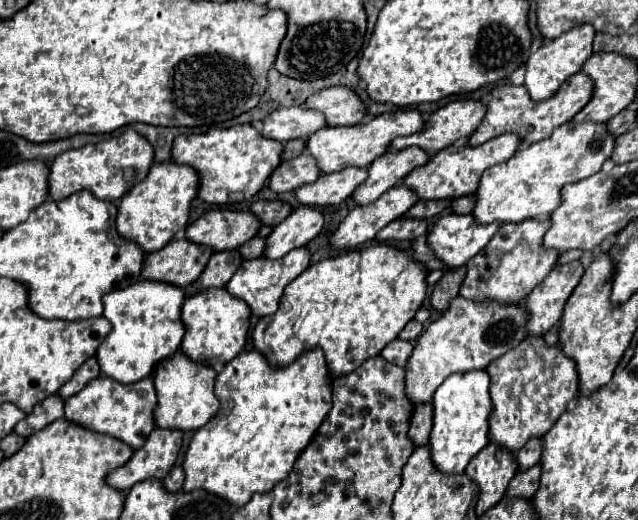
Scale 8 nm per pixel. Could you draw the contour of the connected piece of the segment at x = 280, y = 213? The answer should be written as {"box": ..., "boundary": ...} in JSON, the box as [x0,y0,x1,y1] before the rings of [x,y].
{"box":[251,200,291,226],"boundary":[[[259,200],[251,206],[251,210],[263,222],[263,226],[277,226],[291,214],[291,204],[283,200]]]}

